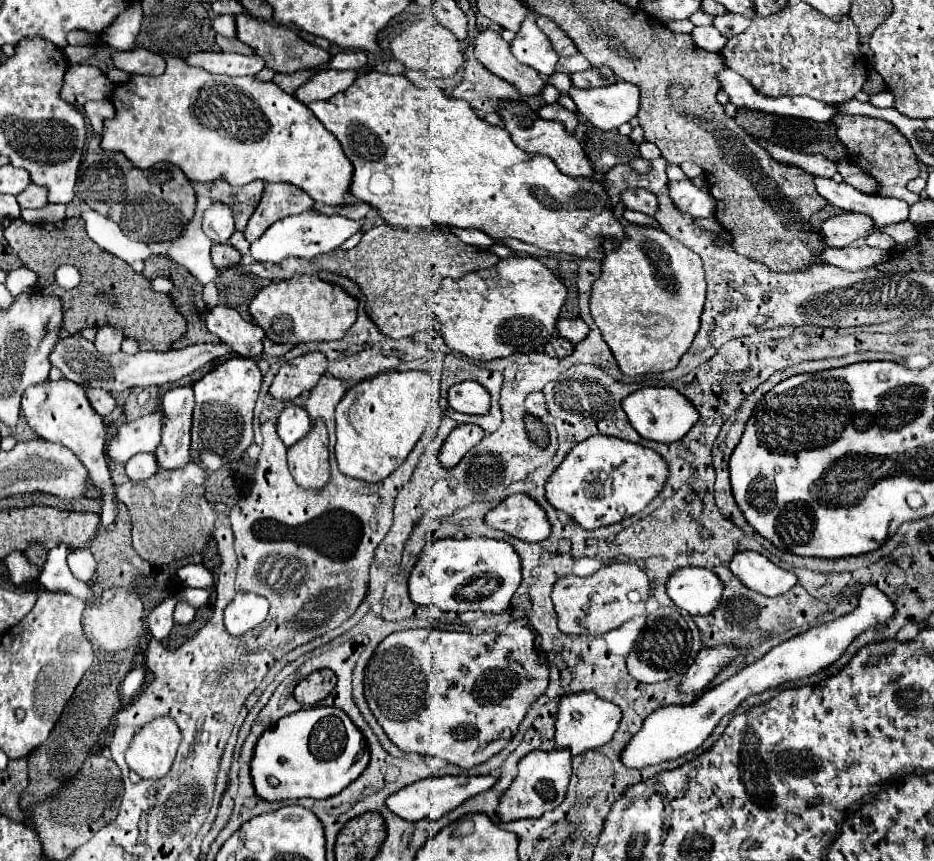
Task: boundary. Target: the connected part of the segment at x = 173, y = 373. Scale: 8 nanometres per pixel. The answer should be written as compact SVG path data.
M79 334L77 336L71 336L71 338L61 338L61 342L55 346L53 350L53 366L57 366L63 376L71 382L77 382L85 388L101 388L101 390L107 390L107 392L123 392L123 390L129 390L129 388L147 388L147 386L165 386L165 384L171 384L171 382L177 382L181 376L189 376L193 370L205 366L207 362L213 362L217 358L223 358L227 354L233 354L229 352L229 348L225 348L225 344L195 344L195 346L187 346L187 348L181 348L181 350L167 350L167 352L139 352L139 354L123 354L123 352L117 352L117 354L111 354L111 356L103 356L97 352L97 348L93 346L93 342L81 338Z

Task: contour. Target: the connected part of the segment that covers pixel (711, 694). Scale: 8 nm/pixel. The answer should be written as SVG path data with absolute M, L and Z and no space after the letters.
M865 586L859 596L859 606L847 614L841 616L829 624L821 624L817 628L809 628L807 632L775 646L769 650L761 660L745 666L737 676L729 678L717 688L711 688L701 694L701 698L689 706L661 706L653 714L647 716L641 730L631 738L629 746L621 754L621 760L629 768L645 768L651 764L659 764L665 760L675 760L679 756L685 756L687 752L693 752L703 744L703 740L713 732L721 716L733 712L747 696L761 694L769 688L775 688L789 680L809 678L817 674L821 668L827 668L833 664L841 654L847 650L847 646L853 642L855 636L863 634L869 628L875 628L879 624L885 624L893 616L895 608L885 594L875 586Z

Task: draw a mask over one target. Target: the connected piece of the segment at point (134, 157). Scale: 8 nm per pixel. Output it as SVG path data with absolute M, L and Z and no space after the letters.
M163 56L165 62L167 62L167 70L163 76L141 76L141 74L131 74L131 78L127 82L121 82L121 84L115 84L113 88L113 94L111 94L111 104L115 108L115 116L111 120L105 120L103 124L103 134L101 134L101 150L105 152L121 152L127 156L127 160L135 166L135 168L151 168L153 164L157 162L171 162L175 166L179 166L185 176L191 180L191 182L199 182L199 184L213 184L217 180L225 180L229 182L231 186L245 186L253 180L263 180L263 182L289 182L297 188L301 188L303 192L307 192L315 204L329 204L329 206L339 206L339 204L345 204L347 196L349 196L349 180L351 180L351 174L353 174L353 166L349 164L347 156L341 152L341 146L337 144L337 138L325 130L325 126L317 120L317 116L303 104L299 102L297 98L293 98L291 94L287 94L285 90L281 90L277 84L273 82L261 82L257 78L249 78L249 76L243 76L243 78L229 78L229 76L221 76L221 74L209 74L205 72L203 68L195 68L195 66L189 66L183 58L177 58L177 56Z

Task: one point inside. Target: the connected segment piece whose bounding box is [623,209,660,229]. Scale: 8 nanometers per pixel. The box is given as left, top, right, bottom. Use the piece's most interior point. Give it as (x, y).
(631, 216)

